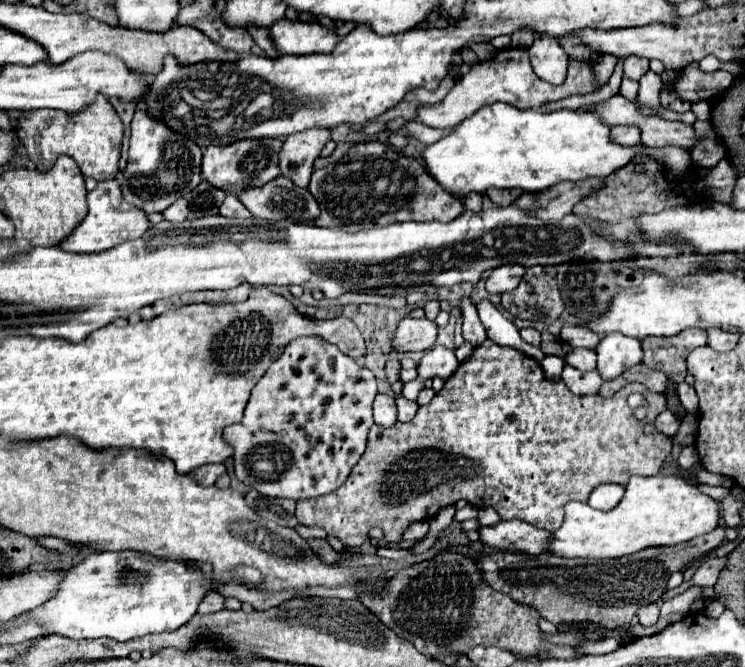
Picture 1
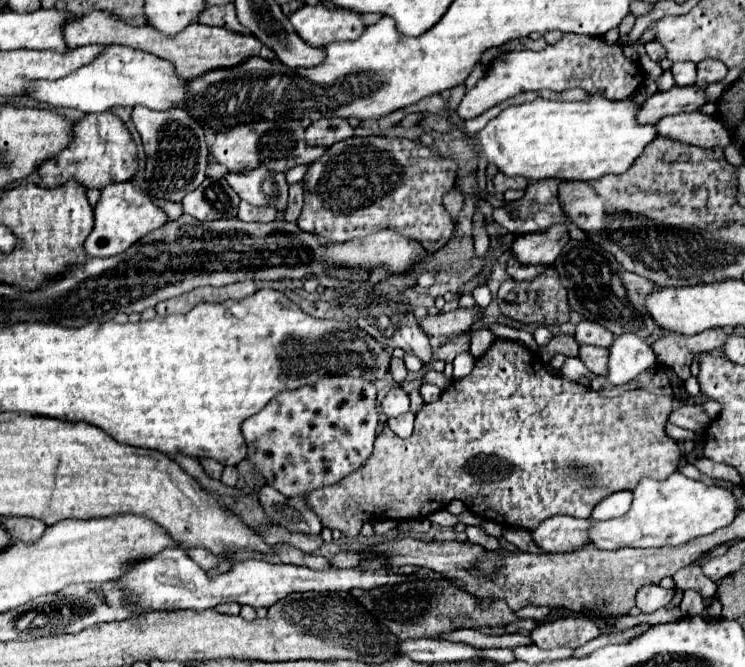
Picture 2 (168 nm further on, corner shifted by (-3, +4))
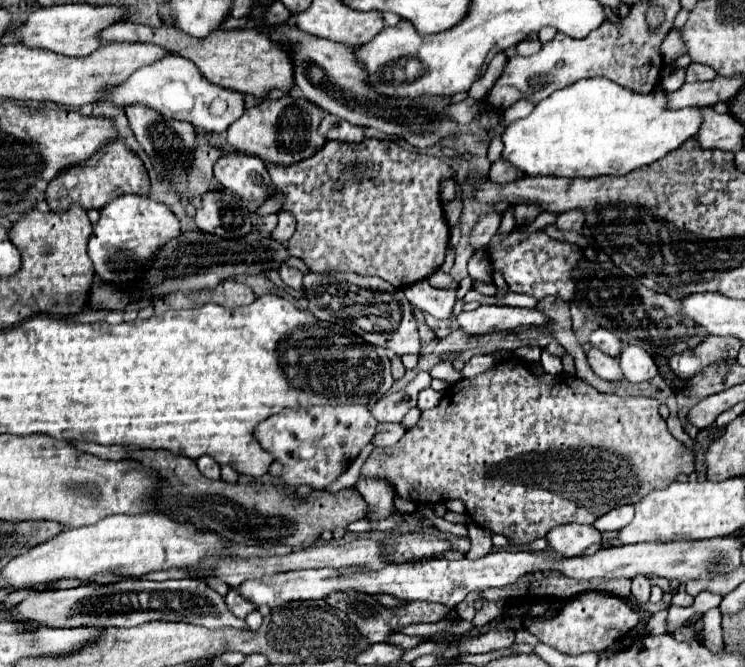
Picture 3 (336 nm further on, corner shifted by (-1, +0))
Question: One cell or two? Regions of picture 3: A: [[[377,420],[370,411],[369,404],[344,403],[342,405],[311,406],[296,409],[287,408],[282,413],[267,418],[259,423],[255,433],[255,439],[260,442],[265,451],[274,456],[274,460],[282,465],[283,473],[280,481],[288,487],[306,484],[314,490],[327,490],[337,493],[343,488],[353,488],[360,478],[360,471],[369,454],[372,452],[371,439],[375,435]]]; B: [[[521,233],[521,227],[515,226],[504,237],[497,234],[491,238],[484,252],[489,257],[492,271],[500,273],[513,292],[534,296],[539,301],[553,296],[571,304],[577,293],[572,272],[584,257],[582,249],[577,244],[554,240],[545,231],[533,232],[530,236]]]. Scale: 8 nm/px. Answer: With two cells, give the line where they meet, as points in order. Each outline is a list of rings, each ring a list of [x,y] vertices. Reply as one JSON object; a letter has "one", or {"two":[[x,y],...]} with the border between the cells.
{"A":{"two":[[369,443],[360,450],[346,470],[324,489]]},"B":"one"}

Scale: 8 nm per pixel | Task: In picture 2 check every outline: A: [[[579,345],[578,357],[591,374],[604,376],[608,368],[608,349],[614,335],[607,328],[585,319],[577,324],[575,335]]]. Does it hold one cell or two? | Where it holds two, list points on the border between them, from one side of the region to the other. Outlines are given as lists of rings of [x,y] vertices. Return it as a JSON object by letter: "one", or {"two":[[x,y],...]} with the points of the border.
{"A":{"two":[[580,345],[591,344],[608,348]]}}

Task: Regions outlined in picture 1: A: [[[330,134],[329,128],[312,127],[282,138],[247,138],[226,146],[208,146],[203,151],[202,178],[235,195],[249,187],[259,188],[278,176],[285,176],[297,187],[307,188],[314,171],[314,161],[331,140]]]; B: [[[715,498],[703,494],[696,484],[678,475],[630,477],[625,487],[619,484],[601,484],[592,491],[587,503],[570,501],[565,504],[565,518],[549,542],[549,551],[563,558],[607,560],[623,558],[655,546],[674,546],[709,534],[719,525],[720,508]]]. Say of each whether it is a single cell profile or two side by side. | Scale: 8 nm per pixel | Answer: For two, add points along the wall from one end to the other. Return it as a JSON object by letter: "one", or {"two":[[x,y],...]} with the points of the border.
{"A":{"two":[[285,137],[278,154],[278,167],[281,175]]},"B":{"two":[[625,487],[621,500],[610,510],[596,510],[586,503]]}}

